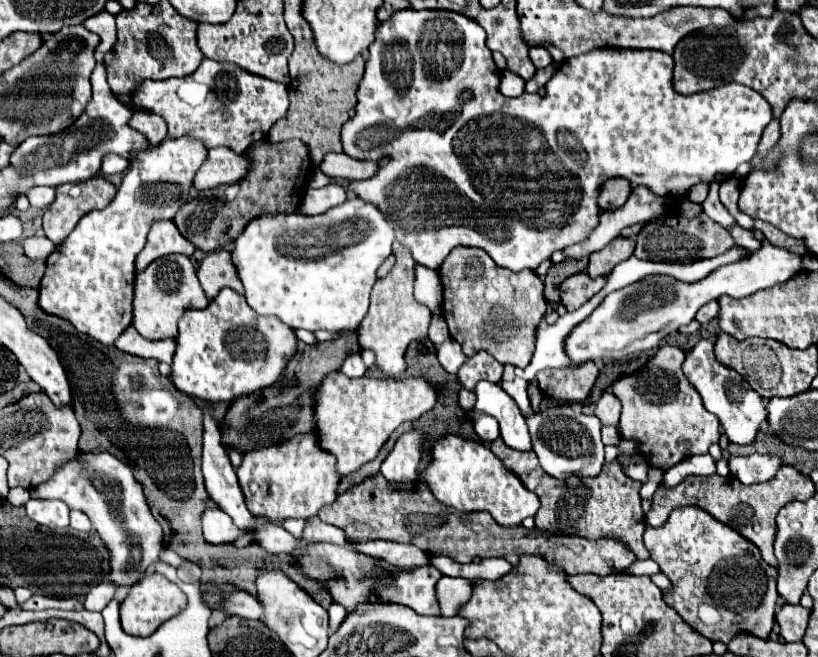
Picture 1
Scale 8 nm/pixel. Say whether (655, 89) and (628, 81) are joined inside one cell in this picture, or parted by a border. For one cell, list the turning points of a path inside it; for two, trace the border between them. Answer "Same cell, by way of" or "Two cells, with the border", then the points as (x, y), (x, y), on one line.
Same cell, by way of (642, 86)

